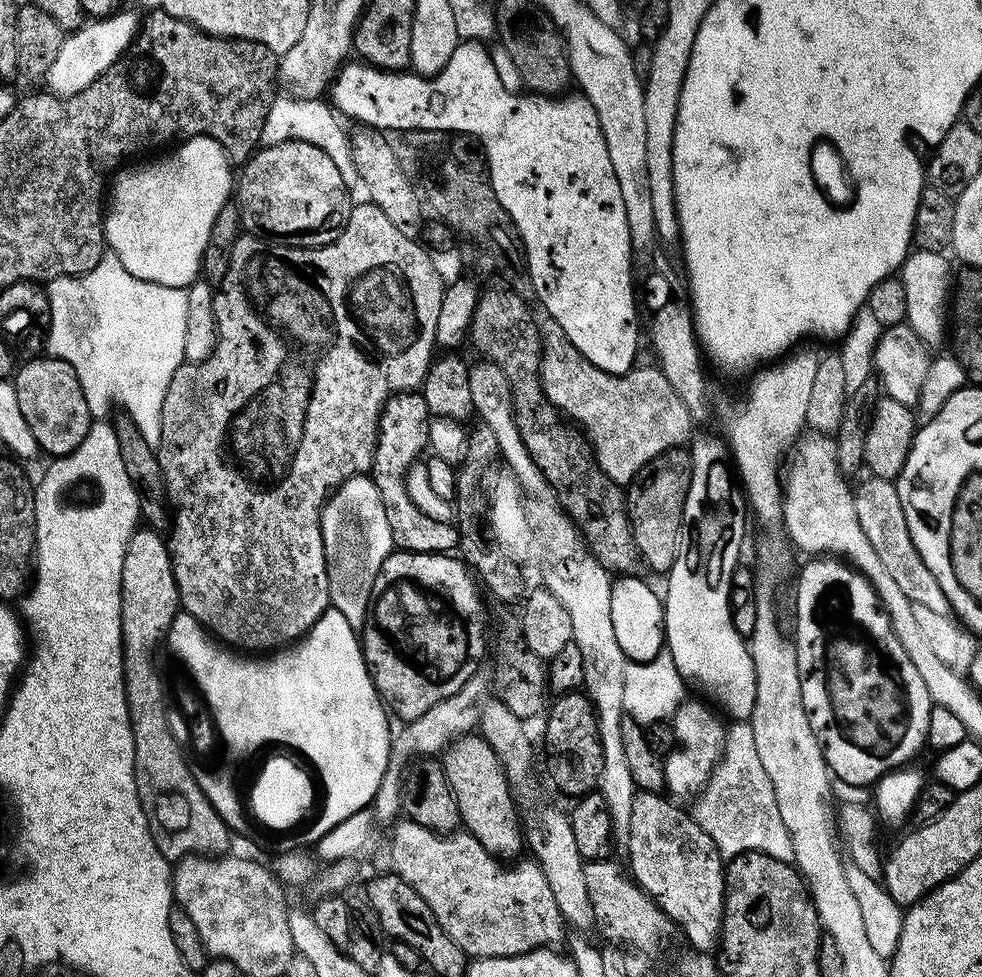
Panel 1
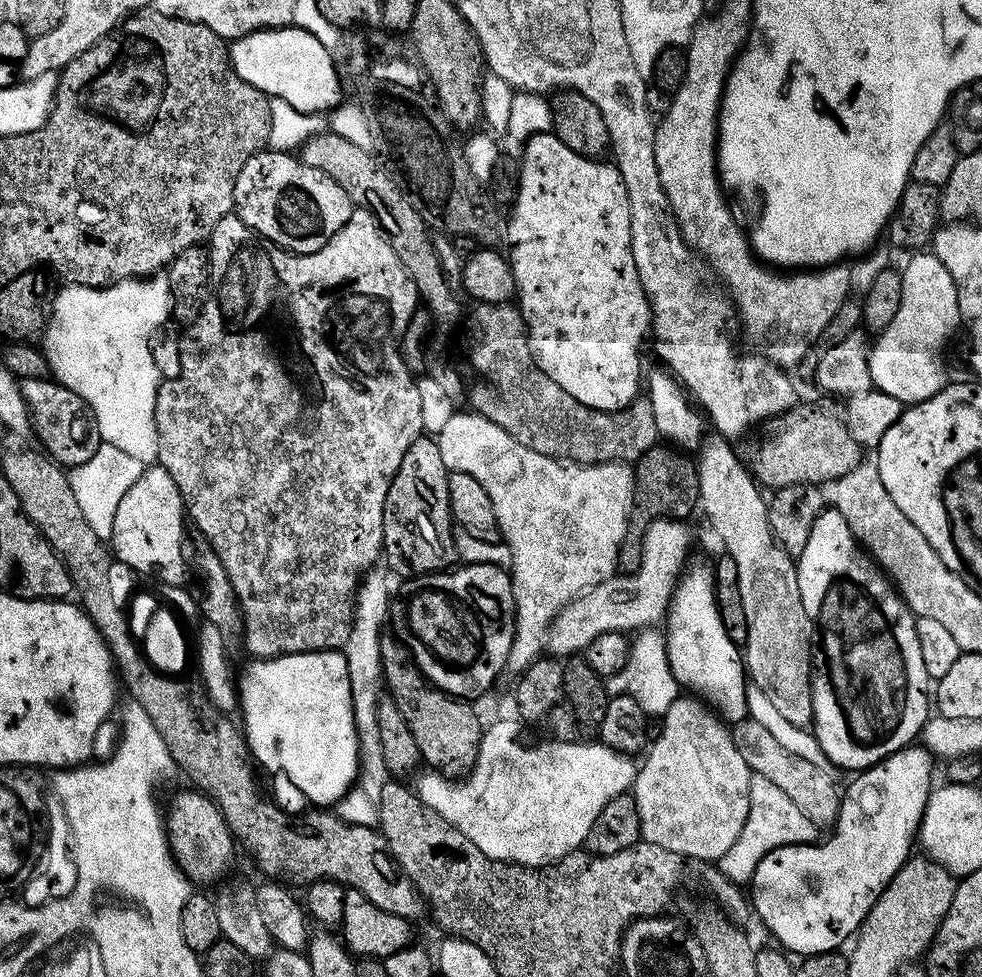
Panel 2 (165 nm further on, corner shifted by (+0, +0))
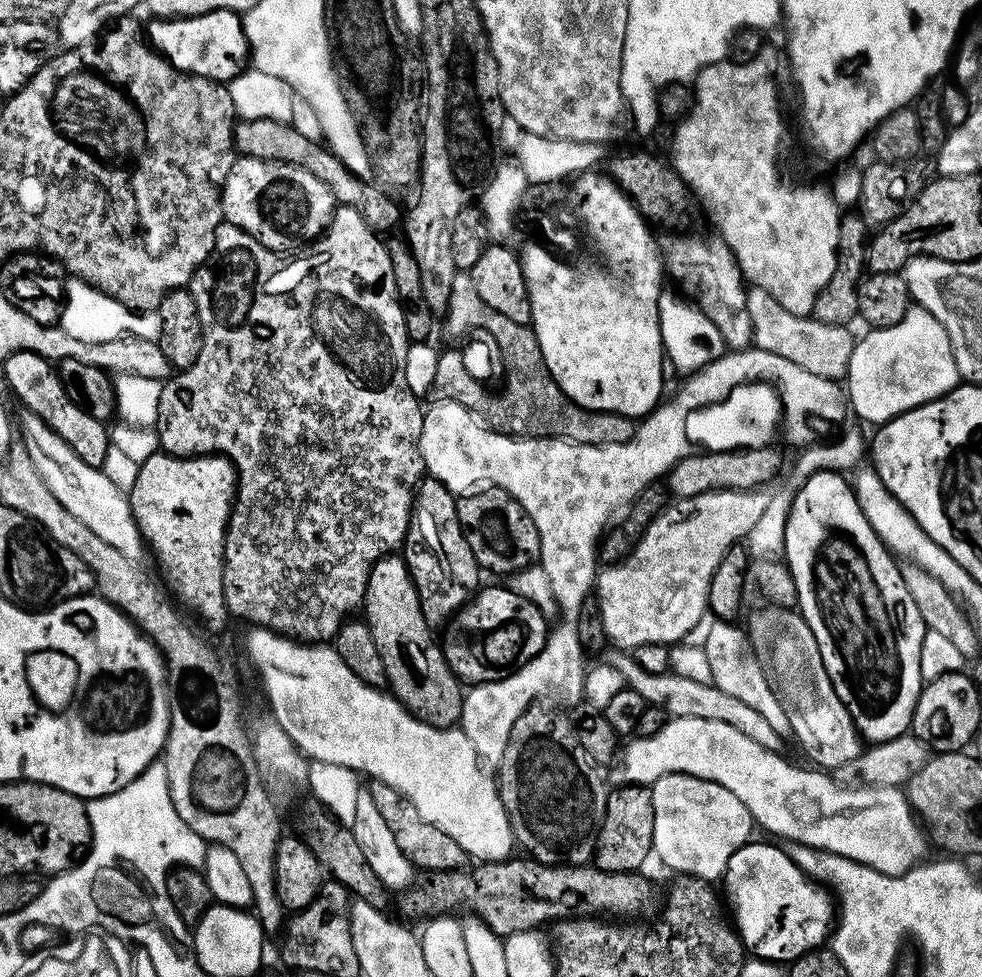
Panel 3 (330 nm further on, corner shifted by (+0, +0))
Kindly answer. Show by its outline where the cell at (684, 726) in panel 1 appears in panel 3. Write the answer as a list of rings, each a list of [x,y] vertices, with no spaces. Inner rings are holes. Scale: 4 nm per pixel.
[[[675,772],[658,778],[651,785],[654,798],[654,838],[652,851],[655,859],[660,859],[668,868],[680,872],[681,877],[695,878],[705,882],[716,882],[728,871],[728,863],[733,849],[720,848],[724,844],[723,836],[736,824],[737,845],[749,843],[748,836],[754,829],[750,810],[726,790],[709,780],[683,776]]]

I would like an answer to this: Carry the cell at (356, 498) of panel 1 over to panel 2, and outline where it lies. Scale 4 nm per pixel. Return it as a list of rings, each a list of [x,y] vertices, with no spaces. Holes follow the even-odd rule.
[[[373,566],[363,573],[362,579],[356,589],[356,602],[352,609],[352,629],[350,638],[342,649],[346,658],[346,670],[350,678],[350,698],[354,710],[354,726],[358,738],[358,750],[360,751],[360,770],[358,773],[358,787],[369,795],[372,801],[379,801],[382,794],[382,786],[390,779],[390,773],[386,766],[386,757],[382,755],[382,738],[378,734],[378,706],[382,699],[384,683],[384,651],[380,648],[380,638],[385,635],[386,625],[390,620],[390,609],[393,599],[400,590],[402,580],[395,572],[384,566]]]

